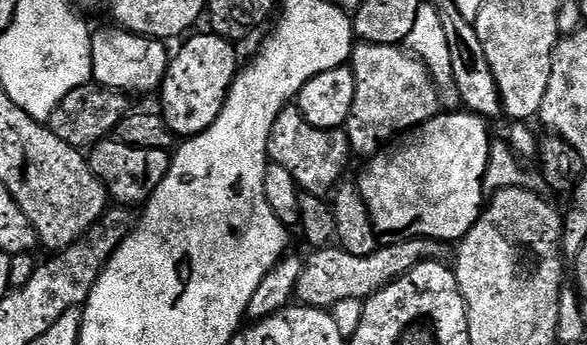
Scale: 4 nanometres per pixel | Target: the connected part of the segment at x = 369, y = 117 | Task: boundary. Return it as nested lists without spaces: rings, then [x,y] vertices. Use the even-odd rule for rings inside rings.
[[[356,43],[349,67],[357,78],[357,95],[353,98],[353,110],[345,131],[356,157],[377,156],[396,138],[440,115],[439,85],[432,78],[431,71],[402,47]]]

